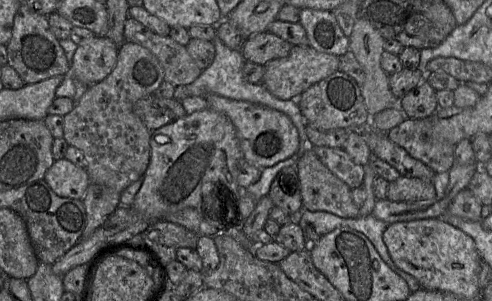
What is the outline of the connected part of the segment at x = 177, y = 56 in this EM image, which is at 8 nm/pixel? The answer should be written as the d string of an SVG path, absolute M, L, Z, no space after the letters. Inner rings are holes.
M132 17L124 24L125 41L139 44L150 50L164 70L164 80L173 84L188 85L202 72L187 51L169 35L161 36Z

